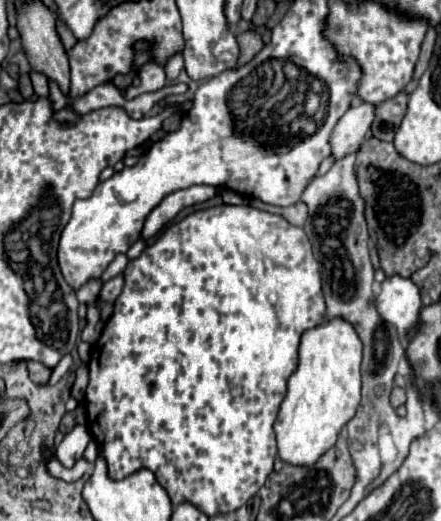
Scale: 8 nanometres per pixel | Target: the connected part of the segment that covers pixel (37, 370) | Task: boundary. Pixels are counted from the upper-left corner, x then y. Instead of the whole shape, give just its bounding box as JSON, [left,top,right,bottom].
[27,362,51,386]

